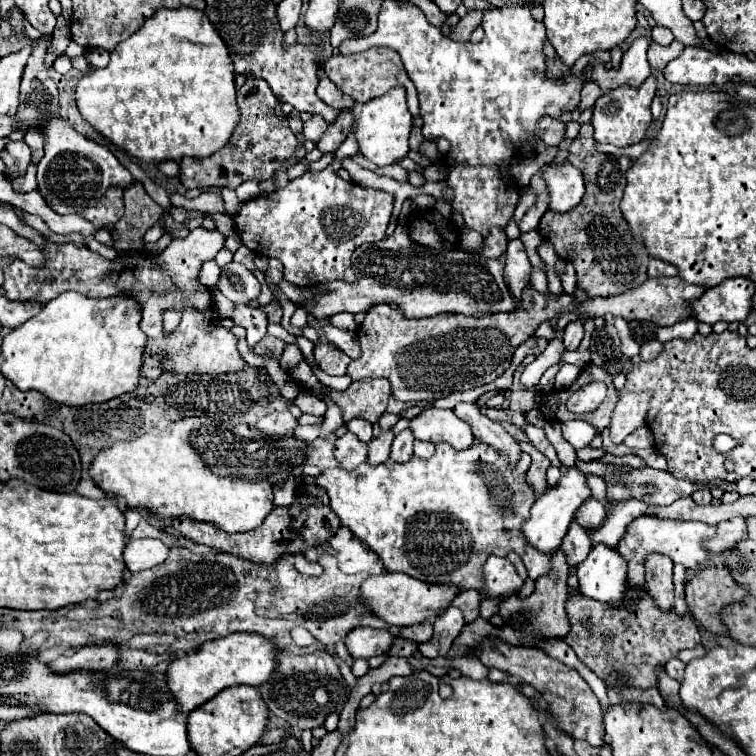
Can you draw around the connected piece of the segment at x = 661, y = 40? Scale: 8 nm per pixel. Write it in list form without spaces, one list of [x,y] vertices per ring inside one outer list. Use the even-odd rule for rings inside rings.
[[[658,25],[650,29],[650,35],[654,42],[663,46],[671,44],[674,40],[674,36],[669,29]]]

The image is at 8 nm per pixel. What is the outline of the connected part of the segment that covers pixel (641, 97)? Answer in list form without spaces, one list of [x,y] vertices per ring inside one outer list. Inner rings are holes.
[[[649,77],[641,87],[631,87],[631,85],[621,85],[617,89],[611,89],[609,93],[601,95],[593,107],[593,127],[595,127],[595,141],[597,143],[611,143],[617,147],[629,147],[633,143],[639,143],[653,117],[651,117],[651,101],[655,97],[655,79]]]

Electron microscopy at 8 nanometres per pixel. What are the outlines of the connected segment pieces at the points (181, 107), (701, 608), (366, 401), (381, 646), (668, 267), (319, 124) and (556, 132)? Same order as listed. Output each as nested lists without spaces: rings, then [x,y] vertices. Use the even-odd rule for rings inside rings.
[[[191,7],[159,9],[159,13],[155,13],[151,19],[147,19],[141,29],[137,29],[129,39],[121,41],[115,47],[115,51],[111,53],[111,61],[105,69],[91,69],[91,73],[83,75],[83,79],[77,85],[77,107],[83,115],[83,119],[91,127],[95,127],[101,135],[105,135],[113,145],[127,151],[131,157],[137,157],[137,159],[147,161],[147,163],[161,163],[167,159],[181,161],[183,157],[203,159],[203,157],[219,151],[229,141],[229,137],[233,135],[233,129],[239,123],[239,111],[237,111],[237,101],[235,101],[235,75],[233,75],[233,63],[231,63],[231,57],[227,53],[227,47],[219,39],[219,33],[211,27],[209,19],[201,11],[195,11]]]
[[[719,563],[719,565],[711,565],[711,567],[701,569],[699,575],[689,579],[687,587],[685,587],[685,595],[687,595],[687,609],[693,613],[693,617],[699,621],[699,625],[703,629],[707,629],[719,637],[729,637],[727,627],[721,621],[721,609],[725,609],[733,603],[741,603],[747,597],[747,589],[733,579],[731,571],[725,565]]]
[[[387,379],[353,381],[351,387],[341,393],[329,387],[323,387],[323,391],[341,407],[345,421],[353,417],[361,417],[367,419],[369,423],[375,423],[385,413],[387,399],[391,395],[391,387]]]
[[[357,627],[353,629],[347,639],[345,645],[351,653],[351,657],[363,657],[369,659],[373,655],[381,655],[387,653],[391,643],[393,643],[395,635],[391,635],[387,629],[373,629],[373,627]]]
[[[651,259],[649,261],[649,269],[647,269],[649,277],[665,277],[665,275],[677,275],[677,267],[667,263],[667,261],[659,261],[659,259]]]
[[[313,115],[303,127],[303,135],[305,135],[305,139],[309,139],[313,143],[319,143],[325,129],[327,129],[327,121],[323,121],[323,117],[319,117],[319,115]]]
[[[557,121],[559,125],[555,125],[555,129],[549,129],[547,131],[547,135],[541,135],[541,139],[543,139],[543,143],[545,145],[559,145],[563,139],[565,139],[565,123],[561,123],[561,121]]]

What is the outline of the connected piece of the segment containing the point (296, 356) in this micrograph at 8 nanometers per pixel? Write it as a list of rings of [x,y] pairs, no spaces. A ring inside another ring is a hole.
[[[287,343],[287,345],[285,345],[285,351],[283,351],[283,357],[281,357],[281,367],[283,367],[285,371],[289,371],[291,367],[295,367],[295,365],[301,363],[301,361],[303,361],[301,349],[299,349],[297,345],[293,345],[293,343]]]

